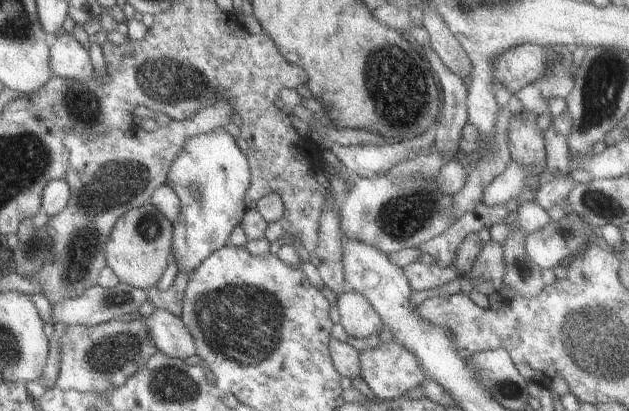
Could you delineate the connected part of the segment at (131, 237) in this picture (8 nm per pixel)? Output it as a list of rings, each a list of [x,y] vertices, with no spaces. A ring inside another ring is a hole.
[[[150,203],[132,208],[116,219],[106,241],[104,241],[105,266],[120,282],[136,289],[147,289],[155,285],[171,260],[171,222]]]

